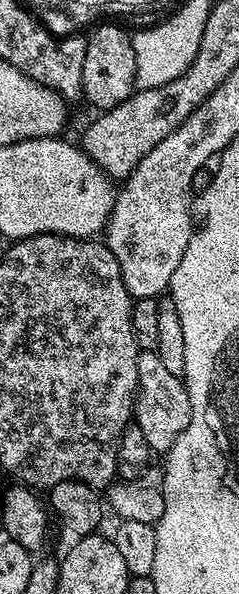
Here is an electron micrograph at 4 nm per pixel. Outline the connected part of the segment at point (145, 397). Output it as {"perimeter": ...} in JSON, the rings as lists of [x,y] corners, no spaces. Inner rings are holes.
{"perimeter":[[[143,352],[140,353],[137,360],[137,380],[139,381],[137,393],[133,399],[133,422],[141,428],[141,432],[147,441],[148,451],[165,452],[177,440],[177,436],[185,430],[185,424],[189,422],[189,396],[187,389],[183,387],[182,377],[173,372],[169,372],[169,368],[165,368],[165,364],[161,364],[158,353]]]}

